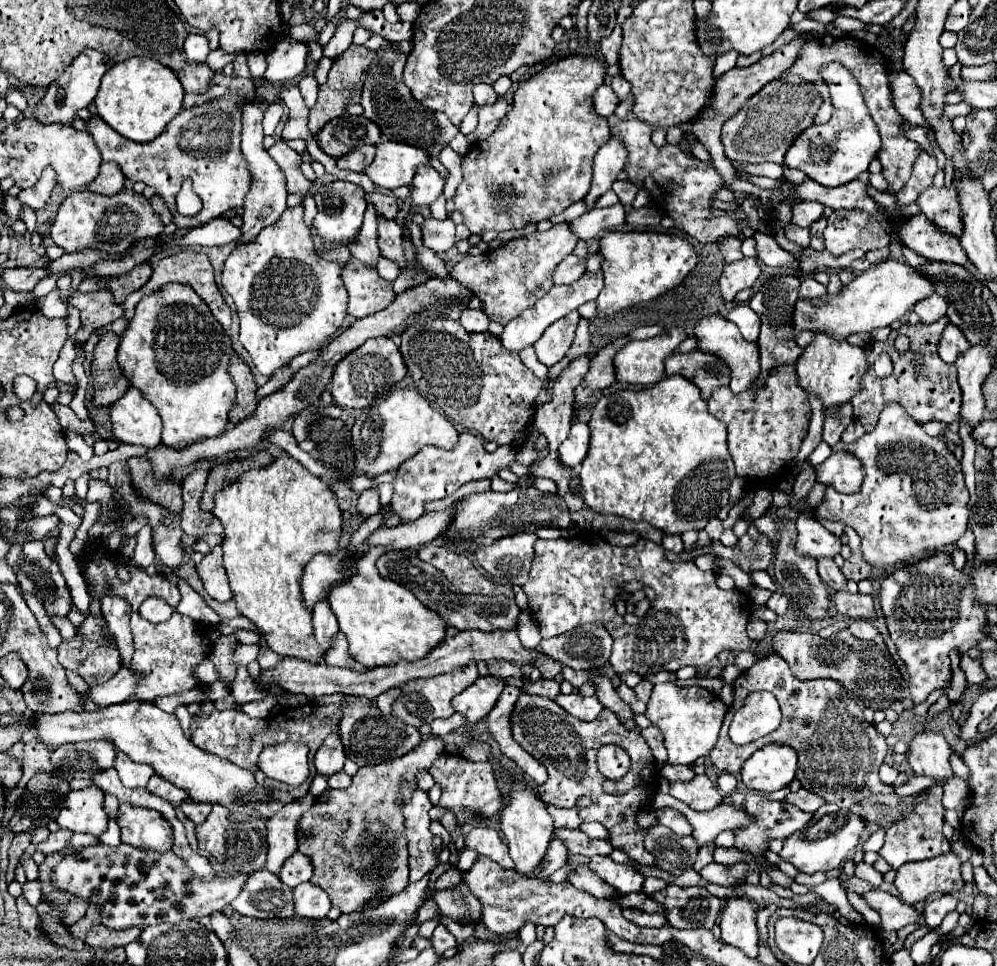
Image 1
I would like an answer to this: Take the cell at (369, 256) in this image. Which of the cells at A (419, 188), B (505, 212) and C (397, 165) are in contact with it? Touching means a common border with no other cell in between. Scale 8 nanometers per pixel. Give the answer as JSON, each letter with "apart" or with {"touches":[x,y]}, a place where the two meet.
{"A":"apart","B":"apart","C":"apart"}

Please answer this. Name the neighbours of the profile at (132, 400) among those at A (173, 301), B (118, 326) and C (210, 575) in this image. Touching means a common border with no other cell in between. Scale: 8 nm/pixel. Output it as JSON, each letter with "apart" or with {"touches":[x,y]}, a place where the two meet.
{"A":{"touches":[155,409]},"B":"apart","C":"apart"}

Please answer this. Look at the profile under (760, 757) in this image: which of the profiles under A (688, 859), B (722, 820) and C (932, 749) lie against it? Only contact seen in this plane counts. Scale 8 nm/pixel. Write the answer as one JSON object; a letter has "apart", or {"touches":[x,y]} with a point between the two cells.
{"A":"apart","B":"apart","C":"apart"}

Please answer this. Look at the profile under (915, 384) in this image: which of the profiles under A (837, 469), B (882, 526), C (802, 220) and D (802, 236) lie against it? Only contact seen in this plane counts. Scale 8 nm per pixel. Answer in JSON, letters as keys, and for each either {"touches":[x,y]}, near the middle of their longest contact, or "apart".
{"A":"apart","B":{"touches":[902,408]},"C":"apart","D":"apart"}

